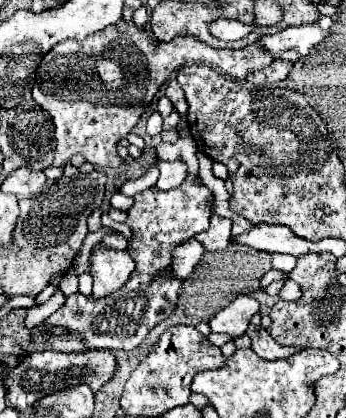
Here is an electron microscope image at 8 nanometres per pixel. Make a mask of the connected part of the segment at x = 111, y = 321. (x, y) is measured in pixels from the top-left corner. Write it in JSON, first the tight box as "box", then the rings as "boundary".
{"box":[17,176,211,360],"boundary":[[[187,176],[187,180],[179,188],[169,192],[163,192],[153,186],[137,194],[135,204],[127,216],[127,224],[135,234],[127,250],[137,264],[129,282],[121,290],[117,290],[115,294],[103,300],[97,300],[93,296],[83,296],[81,292],[71,294],[65,306],[61,306],[37,330],[31,332],[33,348],[17,358],[23,360],[23,356],[31,352],[47,350],[47,344],[51,340],[51,328],[55,326],[61,326],[67,332],[79,332],[79,336],[85,340],[85,346],[89,350],[107,350],[107,348],[135,350],[149,334],[149,330],[175,310],[177,292],[183,282],[169,276],[171,252],[179,242],[185,242],[195,234],[203,232],[205,228],[209,228],[209,216],[211,216],[211,208],[207,204],[209,196],[211,190],[199,186],[193,180],[193,176]]]}

